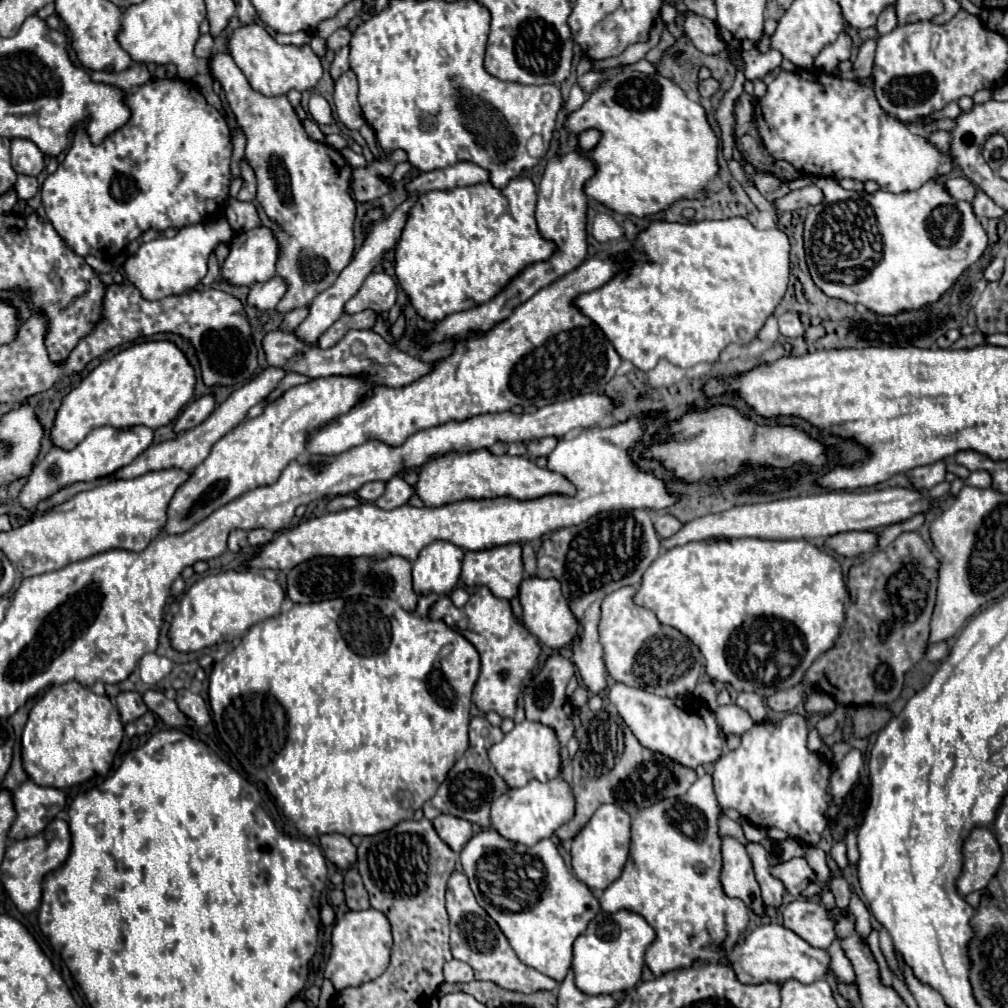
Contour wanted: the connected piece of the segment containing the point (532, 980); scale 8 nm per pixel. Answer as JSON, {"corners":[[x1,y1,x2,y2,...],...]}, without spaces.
{"corners":[[452,872,452,876,448,878,446,910,448,910,448,916,450,916,452,956,456,960,470,964,476,980,490,980,490,982,498,984,500,988,522,992,522,994,532,994,532,992,538,992,538,990,554,990,558,986,558,982,552,980,550,976,544,976,538,970,528,968,526,964,522,964,518,960,518,956,510,948,506,936,498,928,498,924,476,902,476,898,474,898,474,894,468,886,468,878,462,872]]}

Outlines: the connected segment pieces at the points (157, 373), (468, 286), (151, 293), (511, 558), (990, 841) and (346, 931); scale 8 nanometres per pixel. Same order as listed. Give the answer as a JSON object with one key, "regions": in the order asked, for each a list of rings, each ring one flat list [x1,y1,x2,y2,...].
{"regions":[[[168,340,134,344,98,364,82,384,64,398,54,420,52,440,58,448,72,450,100,426,130,428,142,424,152,430,166,426,176,420,180,410,190,402,194,386,194,368,176,344]],[[516,178,502,190,486,182,446,192,434,190,420,196,396,246,394,262,394,268,398,268,398,282,414,310,426,322,440,322,454,312,462,312,492,300,524,268,548,260,556,252,556,244,542,238,538,232,534,208,536,188,528,178]],[[200,222,182,228,174,238,156,238,152,242,142,244,138,252,126,260,124,264,126,278,140,290,142,298,146,300,162,300,172,294,182,294,186,290,192,290,206,276,208,256,220,242,232,240,232,236,234,230,230,228,228,222,220,224]],[[520,544,466,552,462,562,462,580,468,586,488,586,496,598,516,598,520,582,524,580]],[[978,826,964,840,962,854,964,868,956,882,956,888,962,896,966,896,970,892,986,888,1002,862,1002,852,994,834,988,828]],[[374,908,360,912,346,912,342,920,336,922,332,930,332,952,324,968,324,978,328,978,334,988,340,992,348,986,358,986,378,978,390,962,392,934,388,918]]]}

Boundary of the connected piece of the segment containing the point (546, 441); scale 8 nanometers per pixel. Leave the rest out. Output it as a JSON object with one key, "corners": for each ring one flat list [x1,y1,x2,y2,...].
{"corners":[[540,438,540,440,530,440,526,444,526,454,528,458,538,458,538,456,548,456,556,448,558,440,556,438]]}

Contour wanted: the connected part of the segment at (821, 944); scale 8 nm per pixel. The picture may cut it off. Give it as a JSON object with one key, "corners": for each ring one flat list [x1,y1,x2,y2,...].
{"corners":[[794,900,784,910,784,926,816,948,828,948,836,934,826,910,812,900]]}

